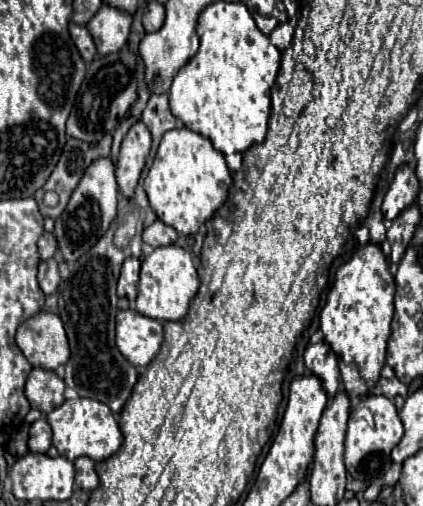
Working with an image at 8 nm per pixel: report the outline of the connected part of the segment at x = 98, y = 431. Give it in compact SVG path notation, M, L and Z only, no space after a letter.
M90 398L66 400L60 408L50 412L46 416L46 420L54 432L54 436L52 436L54 446L70 462L74 462L80 456L88 456L94 462L104 462L112 454L116 454L118 448L122 446L122 434L118 430L118 422L116 422L112 410L102 402L94 402Z

